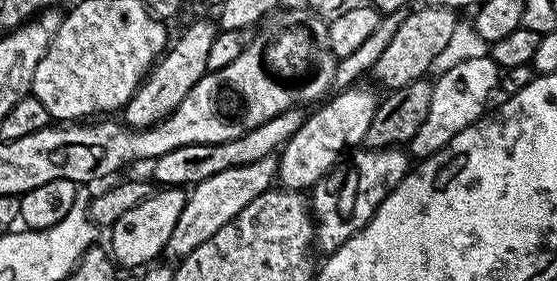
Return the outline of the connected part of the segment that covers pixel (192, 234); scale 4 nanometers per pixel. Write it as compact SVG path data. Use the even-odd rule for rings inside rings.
M272 156L255 160L254 163L246 166L227 168L226 171L218 172L215 176L198 182L188 191L183 204L183 212L179 212L179 220L171 232L171 240L167 240L165 245L164 257L173 258L169 260L180 260L191 252L195 252L195 248L211 240L211 236L215 236L215 232L219 232L223 224L239 216L239 212L243 212L243 208L247 208L247 204L251 204L255 196L270 189L274 185L276 176L277 158Z

